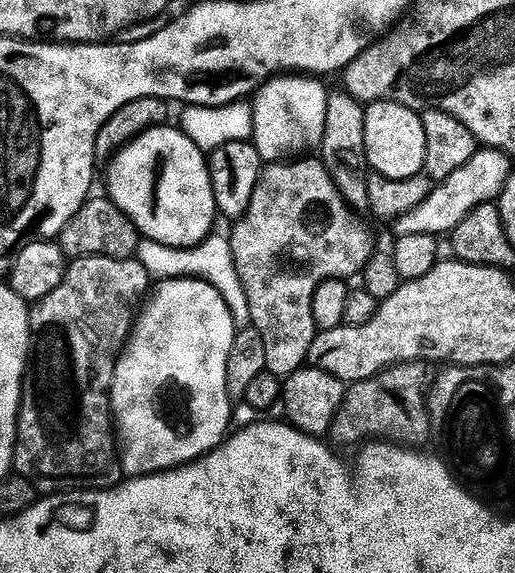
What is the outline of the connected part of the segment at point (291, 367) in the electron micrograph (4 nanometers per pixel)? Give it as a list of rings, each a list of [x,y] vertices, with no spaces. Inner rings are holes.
[[[320,159],[273,162],[264,169],[251,206],[232,225],[233,236],[228,237],[228,242],[247,294],[249,319],[252,327],[257,328],[263,338],[263,350],[267,350],[265,371],[287,378],[306,367],[309,351],[319,331],[311,314],[315,290],[328,280],[345,280],[356,272],[357,275],[364,273],[366,264],[373,257],[375,245],[369,241],[368,232],[356,219],[360,220],[345,203],[345,197],[335,186],[331,174]]]

